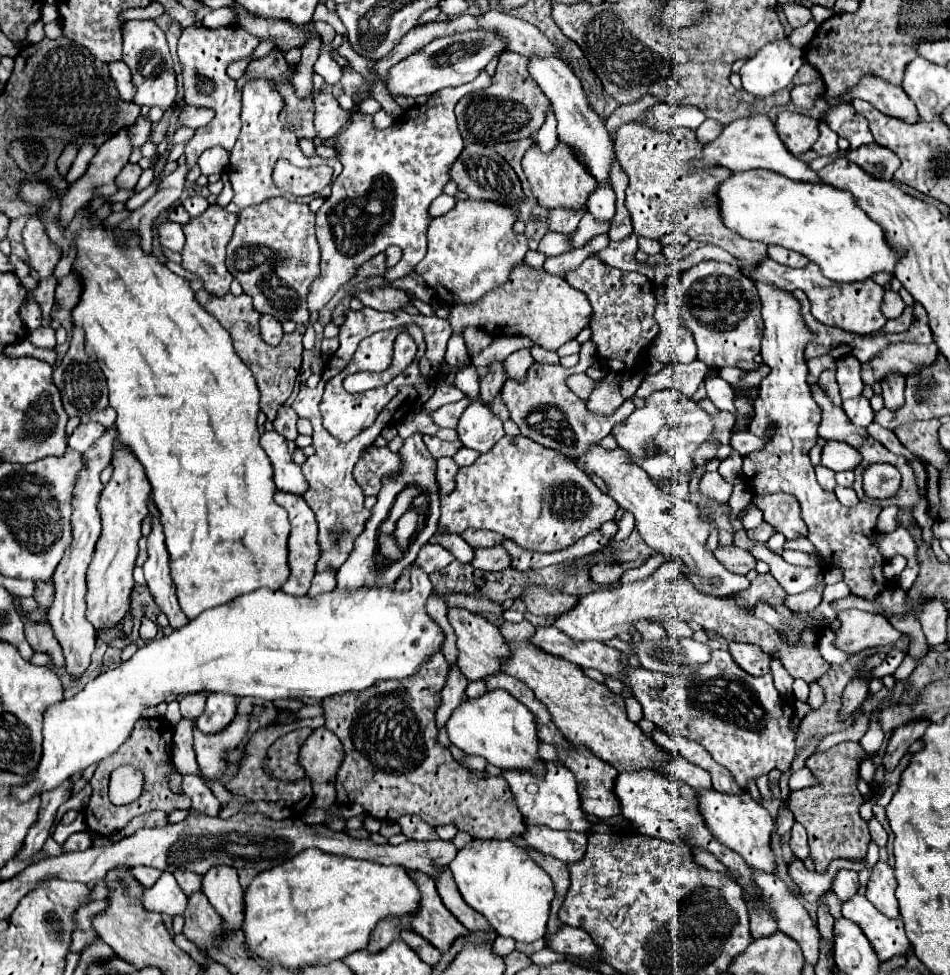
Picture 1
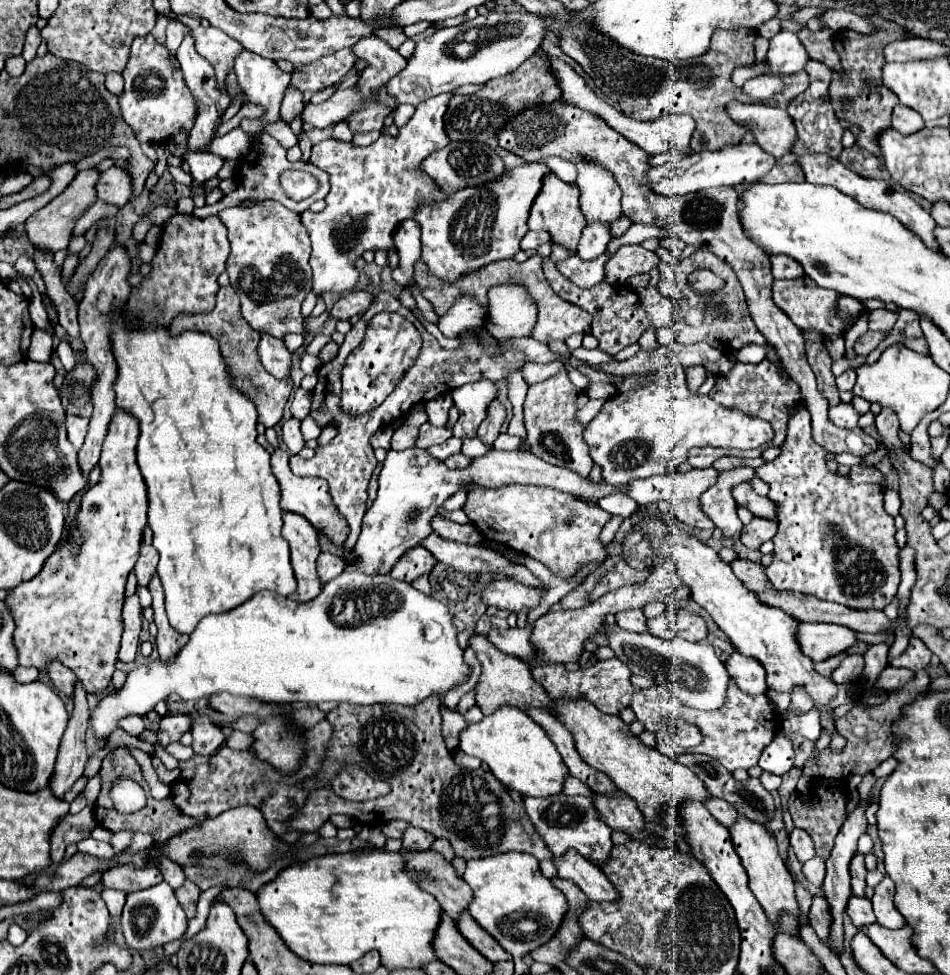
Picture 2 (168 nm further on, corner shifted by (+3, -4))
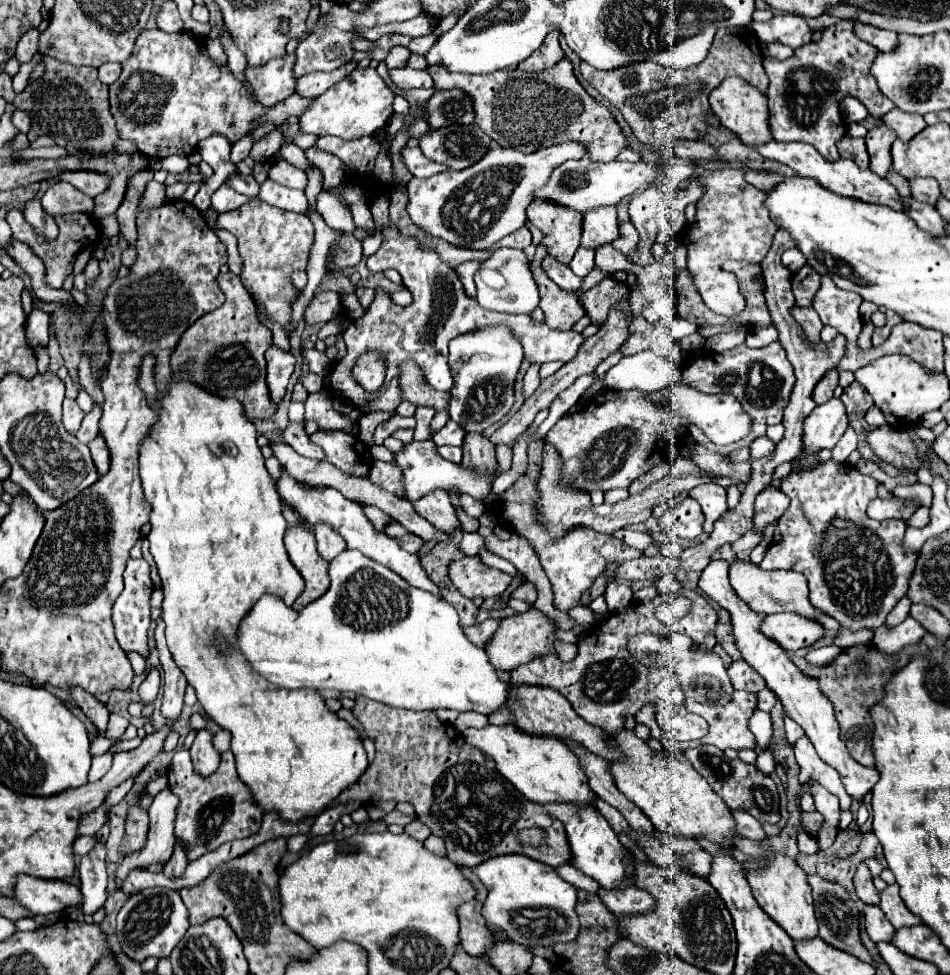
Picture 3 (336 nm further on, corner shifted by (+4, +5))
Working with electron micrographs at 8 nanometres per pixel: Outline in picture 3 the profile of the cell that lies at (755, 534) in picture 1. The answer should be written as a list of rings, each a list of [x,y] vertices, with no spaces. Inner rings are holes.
[[[768,486],[768,490],[762,490],[762,494],[758,494],[754,504],[754,520],[752,520],[754,530],[762,532],[768,524],[778,520],[788,510],[788,504],[790,504],[790,498],[780,490],[772,486]]]

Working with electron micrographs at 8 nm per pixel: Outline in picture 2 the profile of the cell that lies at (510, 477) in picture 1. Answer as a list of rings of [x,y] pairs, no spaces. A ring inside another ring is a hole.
[[[513,485],[513,487],[501,487],[501,491],[473,491],[473,495],[467,495],[467,505],[463,511],[487,541],[505,545],[519,553],[527,553],[531,559],[543,563],[561,579],[571,579],[583,565],[593,561],[601,563],[609,557],[607,547],[599,541],[599,533],[603,525],[611,519],[611,515],[599,509],[597,505],[589,507],[587,503],[575,499],[573,495],[565,495],[549,487]]]

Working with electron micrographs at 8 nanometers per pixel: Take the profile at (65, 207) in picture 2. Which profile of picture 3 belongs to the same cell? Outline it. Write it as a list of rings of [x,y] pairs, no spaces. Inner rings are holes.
[[[54,182],[42,196],[42,208],[54,218],[68,212],[92,212],[94,198],[88,198],[68,182]]]

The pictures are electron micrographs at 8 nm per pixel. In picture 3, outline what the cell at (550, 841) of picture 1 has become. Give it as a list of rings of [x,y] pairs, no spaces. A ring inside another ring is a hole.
[[[628,886],[628,888],[620,888],[620,890],[600,888],[598,896],[606,904],[606,908],[610,912],[614,912],[616,916],[642,914],[644,910],[650,910],[654,906],[654,898],[636,886]]]

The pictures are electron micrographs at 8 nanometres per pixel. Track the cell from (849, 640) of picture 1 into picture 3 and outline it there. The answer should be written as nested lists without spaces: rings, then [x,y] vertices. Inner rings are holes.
[[[788,612],[766,616],[762,624],[762,632],[768,638],[776,640],[788,652],[808,648],[826,634],[820,622],[798,614],[788,614]]]

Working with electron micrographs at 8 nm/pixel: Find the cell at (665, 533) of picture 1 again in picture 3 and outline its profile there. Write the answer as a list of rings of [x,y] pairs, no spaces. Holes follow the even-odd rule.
[[[710,560],[708,566],[700,574],[698,588],[706,596],[710,596],[714,602],[718,602],[724,610],[730,612],[736,648],[740,650],[742,658],[766,680],[768,688],[776,692],[786,714],[804,728],[804,732],[812,740],[818,756],[826,764],[830,764],[832,768],[838,770],[838,774],[846,786],[846,792],[852,798],[864,798],[866,792],[870,792],[874,788],[874,784],[878,782],[878,778],[880,778],[878,770],[874,766],[872,768],[860,766],[848,754],[844,742],[840,740],[840,724],[836,722],[832,704],[828,702],[828,698],[824,698],[824,694],[820,694],[820,682],[816,682],[816,678],[808,678],[806,674],[800,674],[800,668],[792,662],[790,654],[782,646],[776,646],[776,642],[772,642],[772,638],[760,634],[760,622],[764,620],[764,616],[756,614],[754,610],[748,610],[748,604],[744,600],[740,600],[740,596],[732,590],[732,586],[728,582],[728,562],[726,560]]]

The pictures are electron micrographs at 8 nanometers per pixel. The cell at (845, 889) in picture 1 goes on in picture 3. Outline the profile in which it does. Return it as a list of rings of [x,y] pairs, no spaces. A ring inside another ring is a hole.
[[[874,904],[864,906],[864,926],[866,926],[866,932],[872,942],[880,942],[880,940],[890,942],[890,938],[894,934],[894,926],[886,920],[880,906],[874,906]]]

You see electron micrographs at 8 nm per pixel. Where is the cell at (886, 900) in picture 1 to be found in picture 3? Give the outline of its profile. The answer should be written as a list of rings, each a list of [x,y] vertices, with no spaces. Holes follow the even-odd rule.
[[[890,884],[884,890],[880,890],[880,908],[882,908],[882,912],[886,914],[886,918],[890,920],[890,924],[894,928],[922,924],[922,920],[918,916],[914,916],[906,908],[906,904],[902,902],[902,898],[898,894],[898,884]]]

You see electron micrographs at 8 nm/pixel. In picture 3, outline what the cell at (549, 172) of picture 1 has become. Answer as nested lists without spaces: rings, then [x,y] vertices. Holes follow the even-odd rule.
[[[532,200],[528,220],[544,234],[542,244],[548,246],[548,252],[568,264],[580,246],[582,214],[546,200]]]

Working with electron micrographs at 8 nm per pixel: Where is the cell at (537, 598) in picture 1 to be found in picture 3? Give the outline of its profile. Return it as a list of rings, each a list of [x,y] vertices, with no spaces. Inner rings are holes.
[[[466,556],[450,564],[450,578],[466,598],[498,598],[512,582],[512,576],[486,566],[478,556]]]

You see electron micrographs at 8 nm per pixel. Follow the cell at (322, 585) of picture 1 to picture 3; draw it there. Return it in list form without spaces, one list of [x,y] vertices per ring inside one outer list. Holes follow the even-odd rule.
[[[328,524],[314,526],[314,536],[316,536],[316,544],[318,544],[318,554],[326,562],[330,562],[332,558],[336,558],[340,552],[346,550],[346,542]]]

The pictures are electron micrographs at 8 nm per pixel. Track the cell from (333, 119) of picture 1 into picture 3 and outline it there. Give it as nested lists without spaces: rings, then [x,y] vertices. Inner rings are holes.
[[[348,62],[348,66],[342,66],[340,70],[334,70],[334,72],[316,72],[316,74],[308,74],[304,78],[298,78],[296,92],[306,98],[316,98],[316,96],[324,94],[336,82],[346,78],[348,72],[354,68],[356,68],[356,62]]]

